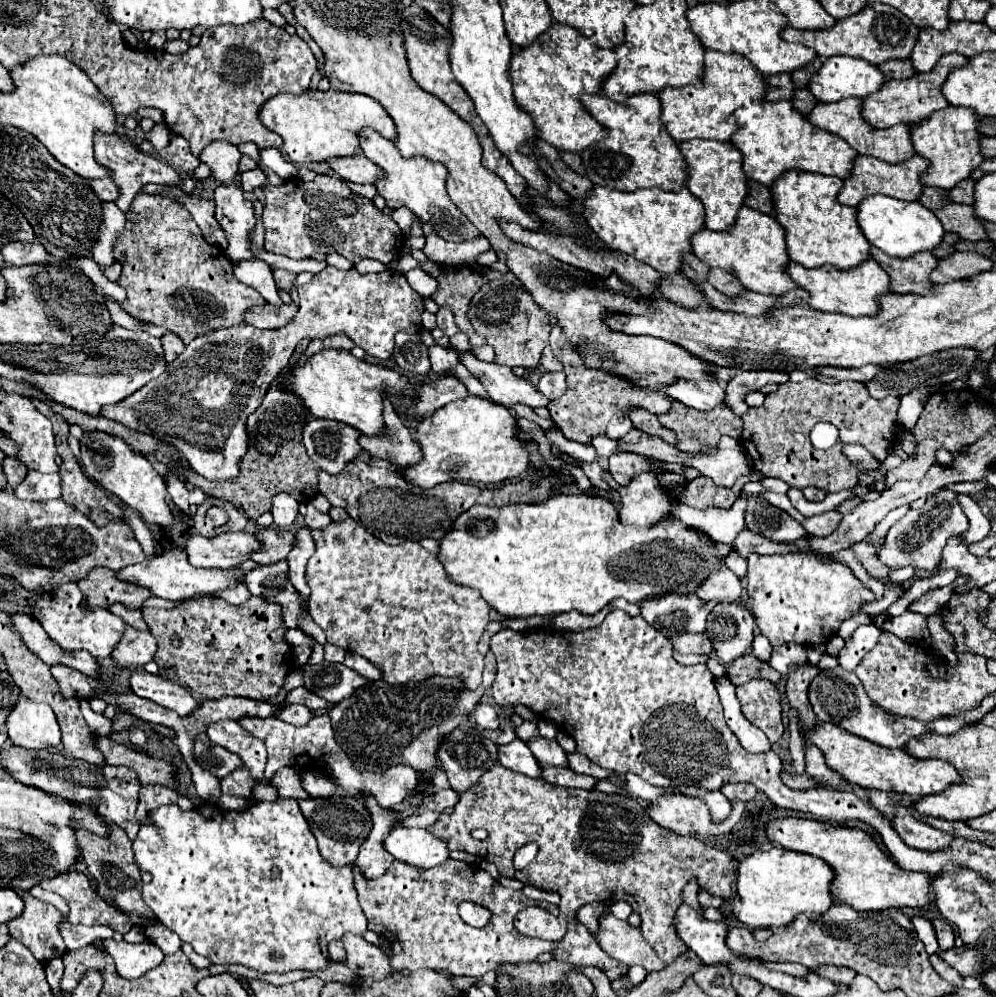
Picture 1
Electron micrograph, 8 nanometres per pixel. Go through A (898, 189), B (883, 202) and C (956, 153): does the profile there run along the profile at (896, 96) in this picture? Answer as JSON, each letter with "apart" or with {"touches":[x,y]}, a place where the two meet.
{"A":"apart","B":"apart","C":{"touches":[929,114]}}

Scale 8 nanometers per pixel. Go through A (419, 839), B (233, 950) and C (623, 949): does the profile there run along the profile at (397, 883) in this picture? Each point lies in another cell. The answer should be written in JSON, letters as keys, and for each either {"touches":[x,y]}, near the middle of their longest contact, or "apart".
{"A":{"touches":[418,866]},"B":{"touches":[358,899]},"C":{"touches":[607,953]}}

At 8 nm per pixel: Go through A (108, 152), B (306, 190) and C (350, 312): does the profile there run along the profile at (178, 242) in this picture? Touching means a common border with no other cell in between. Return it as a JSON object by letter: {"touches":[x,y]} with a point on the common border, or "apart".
{"A":{"touches":[131,202]},"B":"apart","C":{"touches":[211,330]}}

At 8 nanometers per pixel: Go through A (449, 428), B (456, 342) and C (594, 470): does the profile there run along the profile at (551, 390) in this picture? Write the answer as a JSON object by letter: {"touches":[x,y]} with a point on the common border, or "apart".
{"A":"apart","B":"apart","C":"apart"}

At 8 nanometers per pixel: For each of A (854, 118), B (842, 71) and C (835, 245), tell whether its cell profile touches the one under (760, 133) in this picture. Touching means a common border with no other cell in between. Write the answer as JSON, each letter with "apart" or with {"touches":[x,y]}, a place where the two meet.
{"A":{"touches":[832,133]},"B":"apart","C":{"touches":[807,171]}}

